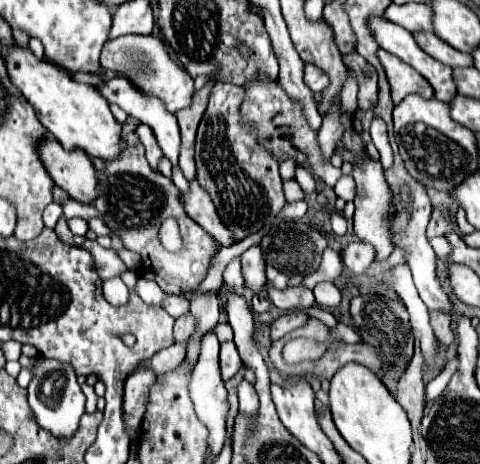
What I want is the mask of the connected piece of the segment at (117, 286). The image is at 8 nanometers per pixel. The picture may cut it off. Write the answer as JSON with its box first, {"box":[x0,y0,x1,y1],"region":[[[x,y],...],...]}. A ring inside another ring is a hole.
{"box":[103,277,129,301],"region":[[[119,277],[105,281],[103,293],[105,293],[107,301],[127,301],[129,299],[129,289],[125,287],[125,283]]]}

